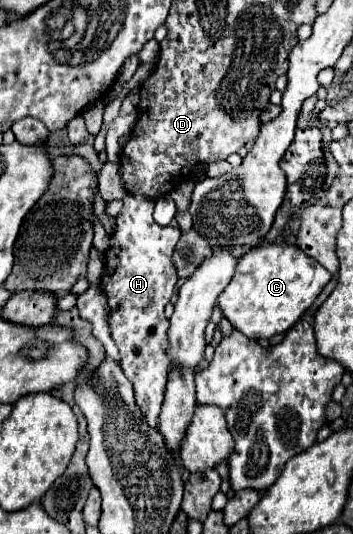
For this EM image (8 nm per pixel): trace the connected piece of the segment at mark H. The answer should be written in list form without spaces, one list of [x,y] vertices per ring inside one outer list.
[[[126,194],[122,200],[124,208],[118,214],[118,228],[106,252],[102,288],[108,296],[108,322],[112,338],[120,350],[120,366],[126,378],[134,384],[136,404],[140,406],[148,426],[156,428],[170,364],[166,356],[168,320],[164,316],[164,306],[170,302],[170,296],[178,284],[172,252],[182,232],[154,222],[154,200],[132,194]]]

